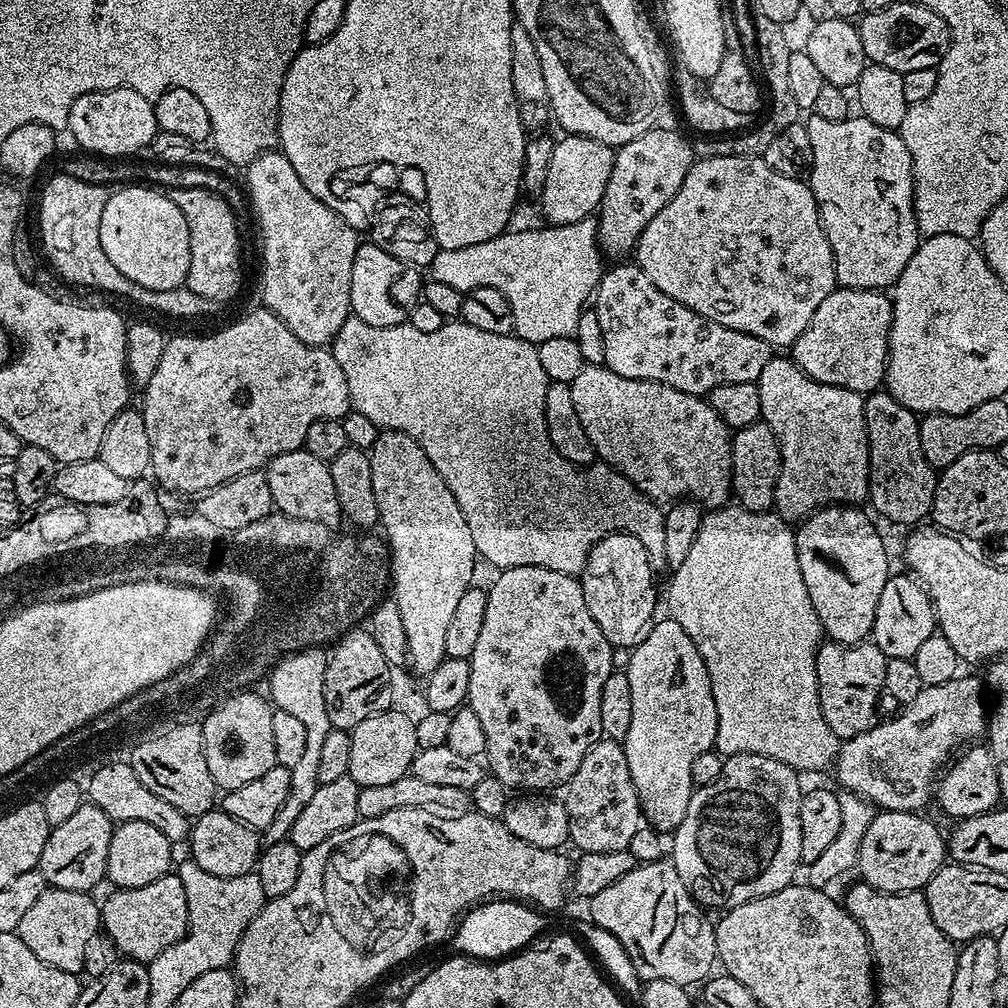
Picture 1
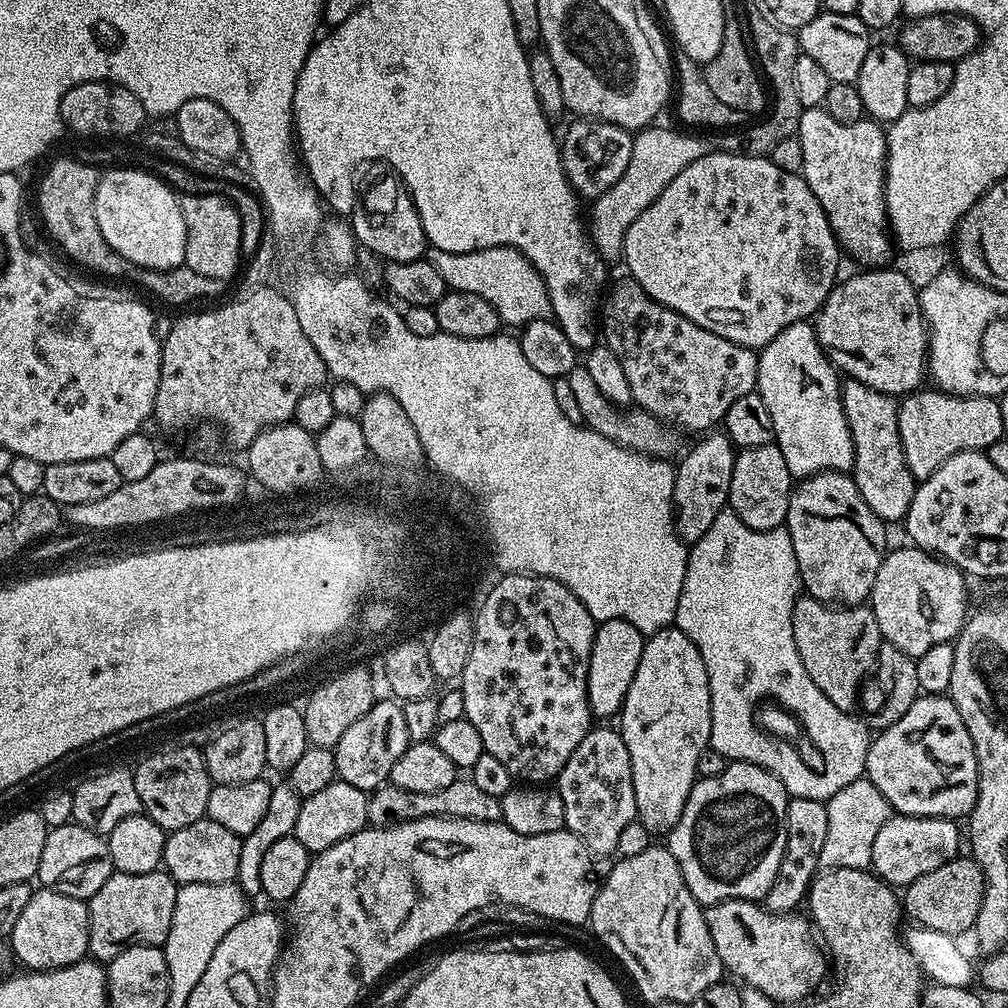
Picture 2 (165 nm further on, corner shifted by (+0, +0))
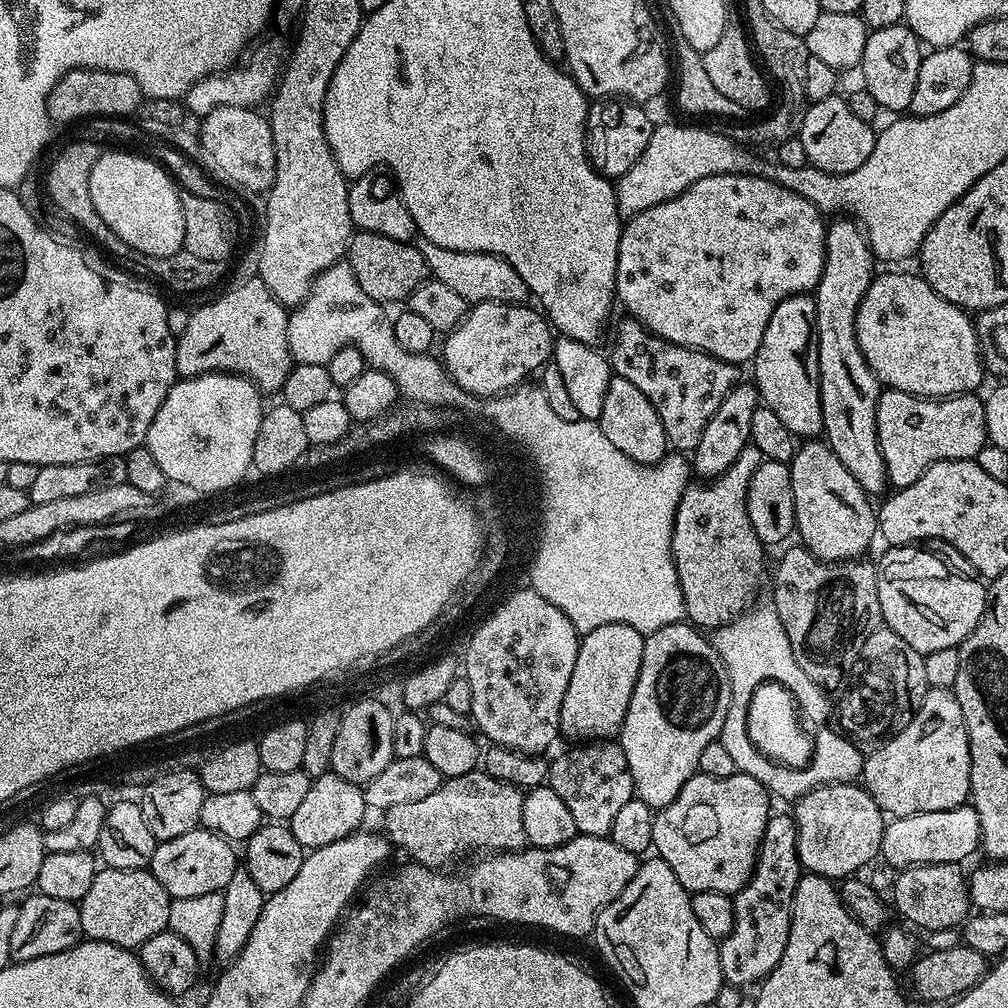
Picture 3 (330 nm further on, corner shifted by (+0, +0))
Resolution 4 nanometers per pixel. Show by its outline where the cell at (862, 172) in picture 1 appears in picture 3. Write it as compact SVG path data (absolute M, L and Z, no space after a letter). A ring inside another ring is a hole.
M837 94L809 103L798 138L802 142L802 150L806 150L806 158L811 167L828 172L831 176L845 176L848 172L858 170L858 166L870 158L870 150L874 150L877 137L872 127L869 121L857 118L851 112L847 99Z

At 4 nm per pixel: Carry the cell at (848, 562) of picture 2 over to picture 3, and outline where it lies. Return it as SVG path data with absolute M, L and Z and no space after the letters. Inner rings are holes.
M812 438L797 447L791 465L790 482L794 490L794 510L796 511L796 532L801 536L803 547L815 554L819 560L839 562L855 560L865 555L864 551L872 544L872 539L878 536L878 512L870 501L869 493L858 486L854 474L842 466L838 454L828 447L820 438Z

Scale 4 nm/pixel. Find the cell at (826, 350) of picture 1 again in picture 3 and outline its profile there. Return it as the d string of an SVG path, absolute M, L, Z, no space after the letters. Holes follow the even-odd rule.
M915 271L912 272L884 272L881 276L879 273L873 279L872 285L866 290L866 294L858 306L858 314L856 315L856 337L858 338L858 346L870 366L870 370L875 374L876 379L880 381L885 389L893 388L894 390L905 392L911 396L943 398L946 396L975 393L977 391L976 387L983 382L984 376L986 377L986 365L982 355L982 341L976 334L976 325L973 317L965 309L959 308L957 304L946 302L946 298L942 298L942 294L934 291L924 280L923 276L917 274Z

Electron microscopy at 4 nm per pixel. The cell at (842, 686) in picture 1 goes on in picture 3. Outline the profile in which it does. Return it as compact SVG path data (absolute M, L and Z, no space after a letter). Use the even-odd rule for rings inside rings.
M803 546L792 548L780 560L776 568L776 577L772 580L772 600L778 618L790 638L790 650L798 658L798 666L810 674L810 678L819 688L831 690L844 680L844 675L861 659L866 638L874 630L882 627L880 607L878 606L878 582L876 581L875 563L867 564L867 559L842 560L829 562L809 552Z

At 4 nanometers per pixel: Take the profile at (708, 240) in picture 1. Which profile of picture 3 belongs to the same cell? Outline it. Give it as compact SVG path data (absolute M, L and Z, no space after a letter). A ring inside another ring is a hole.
M714 174L710 178L702 178L698 182L694 182L682 194L678 194L674 198L670 198L666 202L662 202L658 206L650 206L650 210L642 210L637 216L631 217L620 229L620 245L618 246L618 266L616 267L616 295L615 299L624 303L624 308L631 319L644 325L653 336L660 336L664 340L674 342L678 346L686 346L687 348L697 348L700 352L710 354L719 360L725 360L737 366L743 366L744 363L751 361L756 355L758 346L762 342L762 334L766 334L766 326L770 322L770 314L774 314L774 310L786 298L791 296L803 296L811 293L815 289L816 283L822 278L824 273L824 234L826 231L825 217L812 205L806 198L802 198L794 190L786 190L786 186L775 184L773 180L768 180L765 176L749 176L748 174Z

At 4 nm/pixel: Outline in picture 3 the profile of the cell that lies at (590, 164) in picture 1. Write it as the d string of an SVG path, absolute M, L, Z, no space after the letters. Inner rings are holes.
M600 98L589 107L588 119L584 122L584 153L592 169L601 176L619 178L642 158L642 150L646 150L654 127L654 120L644 108L647 107L627 98Z

